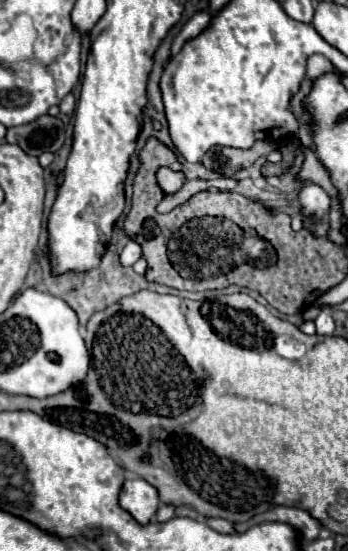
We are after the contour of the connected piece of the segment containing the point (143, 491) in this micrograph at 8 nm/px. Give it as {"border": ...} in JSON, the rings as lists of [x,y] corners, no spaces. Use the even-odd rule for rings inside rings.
{"border":[[[127,479],[119,495],[119,505],[129,511],[139,525],[147,525],[159,507],[157,491],[145,479]]]}

